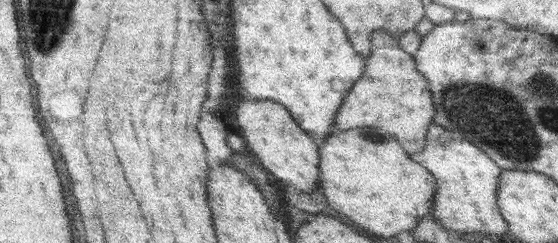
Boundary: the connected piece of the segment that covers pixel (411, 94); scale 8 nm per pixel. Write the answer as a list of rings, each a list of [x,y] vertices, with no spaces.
[[[378,30],[374,36],[373,42],[377,42],[377,46],[373,46],[373,56],[369,58],[369,70],[365,70],[365,78],[357,82],[353,94],[349,94],[349,102],[345,102],[345,110],[341,110],[337,124],[343,130],[349,130],[349,126],[351,130],[379,126],[395,132],[401,142],[405,142],[405,150],[409,150],[409,154],[423,152],[429,128],[437,114],[430,81],[417,70],[415,58],[401,48],[397,38],[385,30]]]

